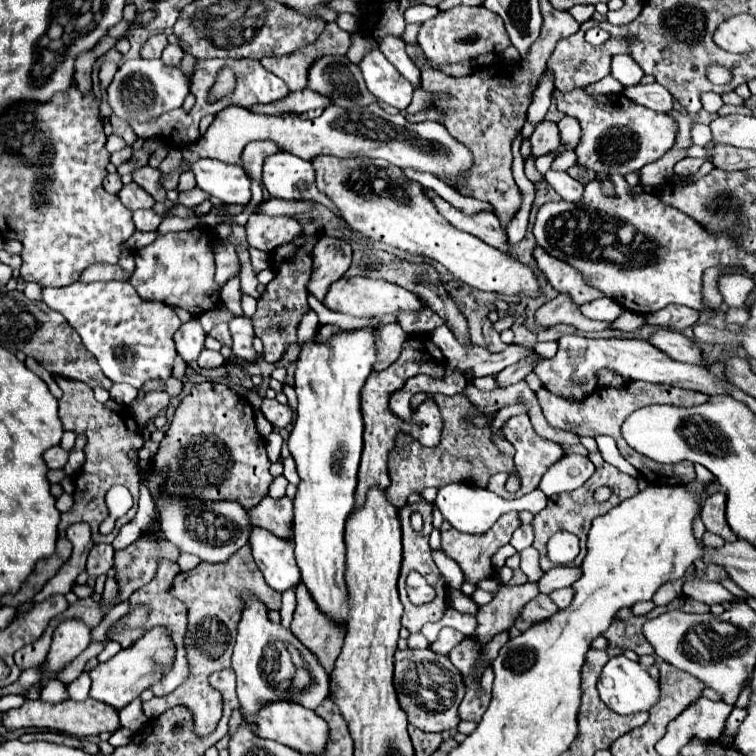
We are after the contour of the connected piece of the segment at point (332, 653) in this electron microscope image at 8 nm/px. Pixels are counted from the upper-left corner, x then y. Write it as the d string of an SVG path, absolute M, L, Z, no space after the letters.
M300 584L296 588L296 598L298 606L290 630L306 648L310 648L318 656L320 664L328 672L332 672L334 660L338 658L346 636L346 624L322 614L314 604L306 584Z

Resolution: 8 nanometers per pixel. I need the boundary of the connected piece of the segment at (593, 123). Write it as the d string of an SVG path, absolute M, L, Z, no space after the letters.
M580 88L568 94L560 94L554 90L558 110L568 116L578 118L582 128L582 140L578 148L574 148L578 156L578 166L590 168L594 172L606 174L630 174L640 170L644 164L650 164L662 158L672 146L676 138L676 122L668 114L650 112L646 106L638 106L628 100L624 94L608 94L588 98Z

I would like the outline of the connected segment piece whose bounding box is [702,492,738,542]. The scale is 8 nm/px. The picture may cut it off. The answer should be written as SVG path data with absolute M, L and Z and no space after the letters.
M716 492L706 498L702 508L702 522L708 532L720 534L726 542L738 540L726 522L726 496L722 492Z

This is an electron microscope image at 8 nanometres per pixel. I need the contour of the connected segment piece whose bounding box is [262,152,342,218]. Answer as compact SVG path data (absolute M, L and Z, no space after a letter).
M288 152L272 154L264 160L264 186L270 196L284 200L308 200L322 204L338 217L342 217L334 203L318 188L314 178L314 168L308 160L302 160Z

